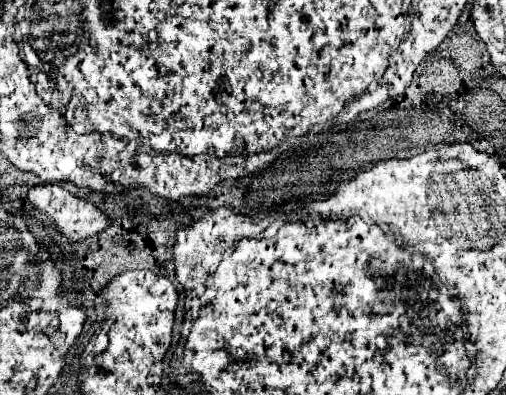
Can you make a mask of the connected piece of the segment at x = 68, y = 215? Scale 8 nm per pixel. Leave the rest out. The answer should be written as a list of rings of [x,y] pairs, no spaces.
[[[37,185],[37,187],[33,187],[29,191],[29,201],[43,217],[49,217],[53,221],[55,229],[65,239],[69,239],[69,243],[77,243],[85,237],[97,235],[99,231],[103,231],[107,227],[107,217],[101,213],[101,209],[97,209],[93,203],[87,203],[81,197],[65,191],[59,185]]]

